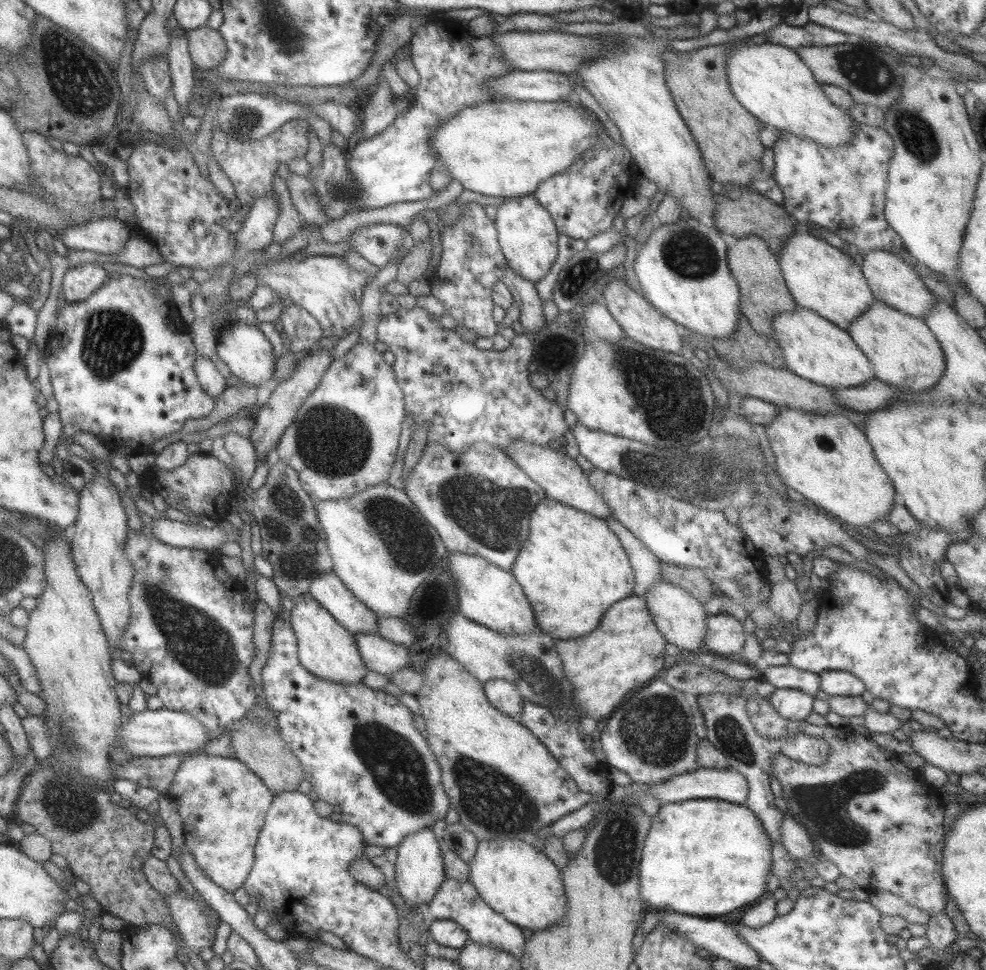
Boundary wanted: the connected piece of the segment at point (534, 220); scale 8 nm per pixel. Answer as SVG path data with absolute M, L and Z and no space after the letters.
M532 194L507 197L497 206L493 222L496 226L497 241L508 268L529 282L535 283L543 278L555 262L559 236L546 208L543 208Z

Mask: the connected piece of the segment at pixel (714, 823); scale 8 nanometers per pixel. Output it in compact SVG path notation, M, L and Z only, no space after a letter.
M694 798L660 805L652 816L642 852L638 872L640 895L646 909L662 909L698 917L719 916L741 906L751 906L766 893L765 881L772 863L772 842L757 815L744 804Z

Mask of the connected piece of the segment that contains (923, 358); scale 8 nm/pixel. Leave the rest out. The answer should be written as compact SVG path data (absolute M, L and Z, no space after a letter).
M874 300L872 305L854 320L847 330L851 340L861 349L874 370L874 378L909 392L925 391L941 378L945 357L935 335L923 319L907 316L886 304Z

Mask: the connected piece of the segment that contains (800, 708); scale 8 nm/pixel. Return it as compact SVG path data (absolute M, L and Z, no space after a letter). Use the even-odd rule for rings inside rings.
M774 688L767 697L768 703L781 718L790 721L804 721L811 712L814 697L791 688Z

